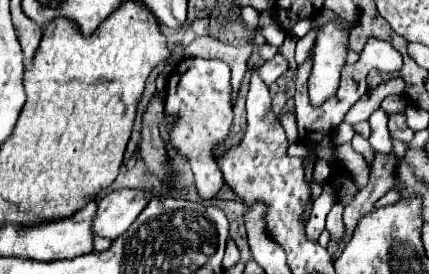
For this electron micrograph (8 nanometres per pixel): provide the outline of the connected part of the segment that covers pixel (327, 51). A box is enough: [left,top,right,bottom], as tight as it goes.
[309,21,349,105]

